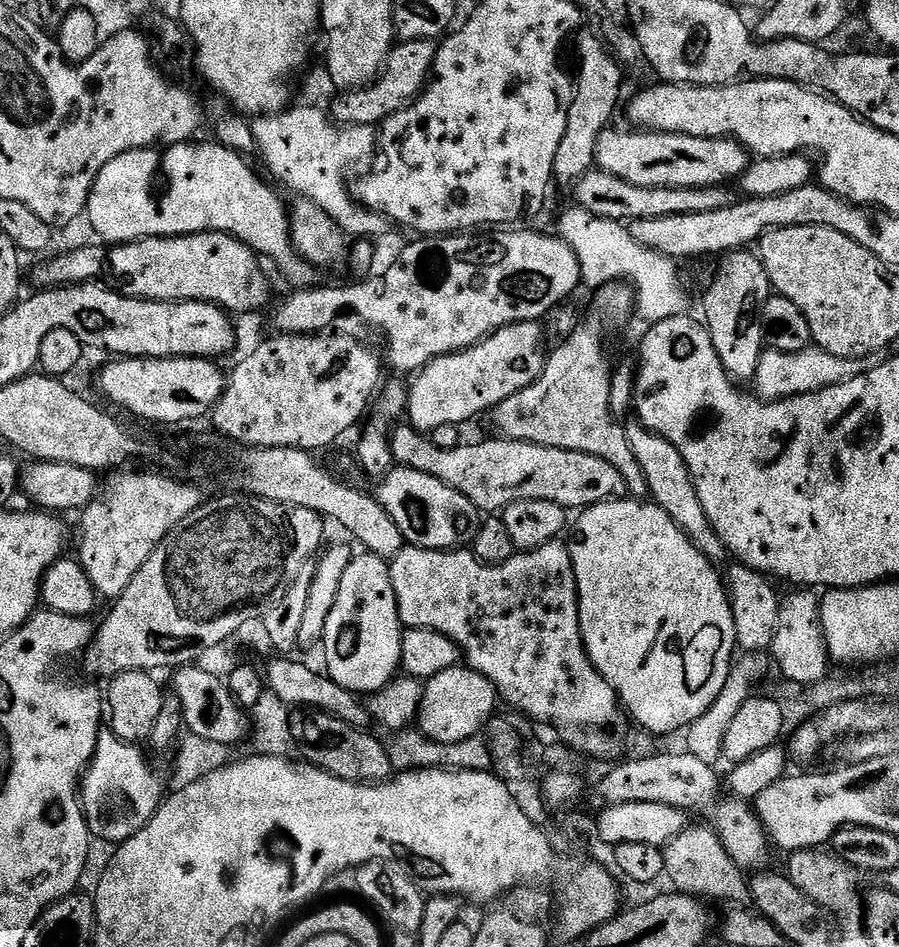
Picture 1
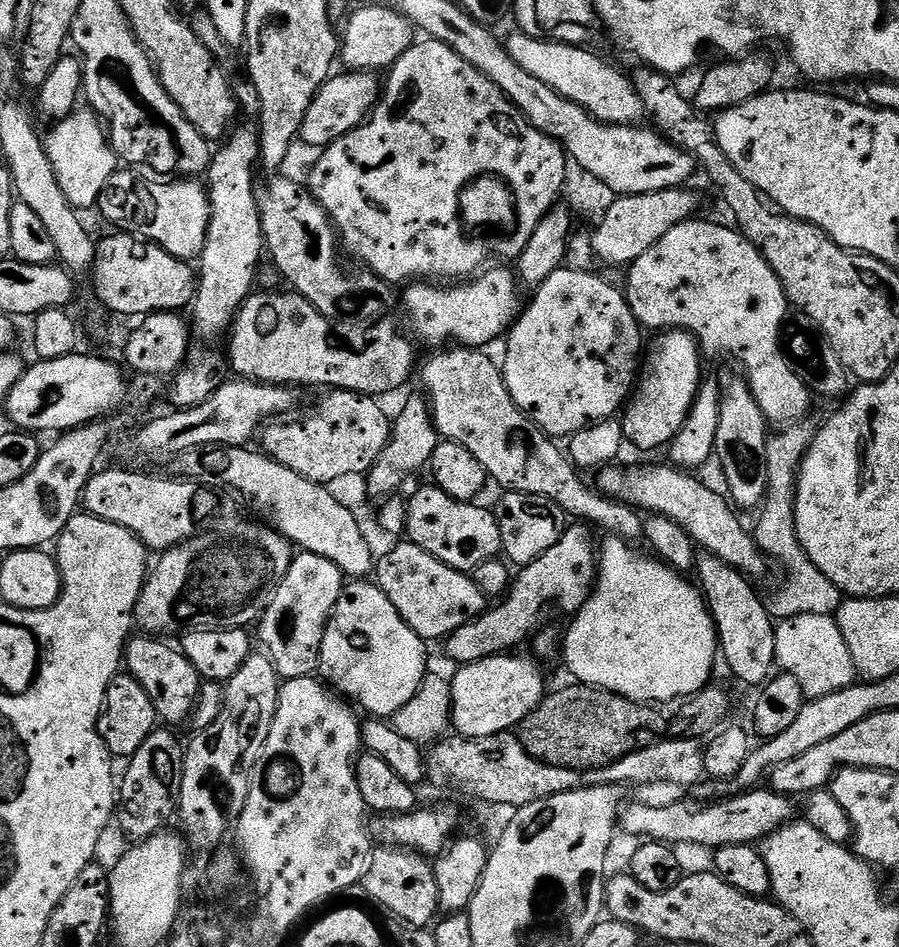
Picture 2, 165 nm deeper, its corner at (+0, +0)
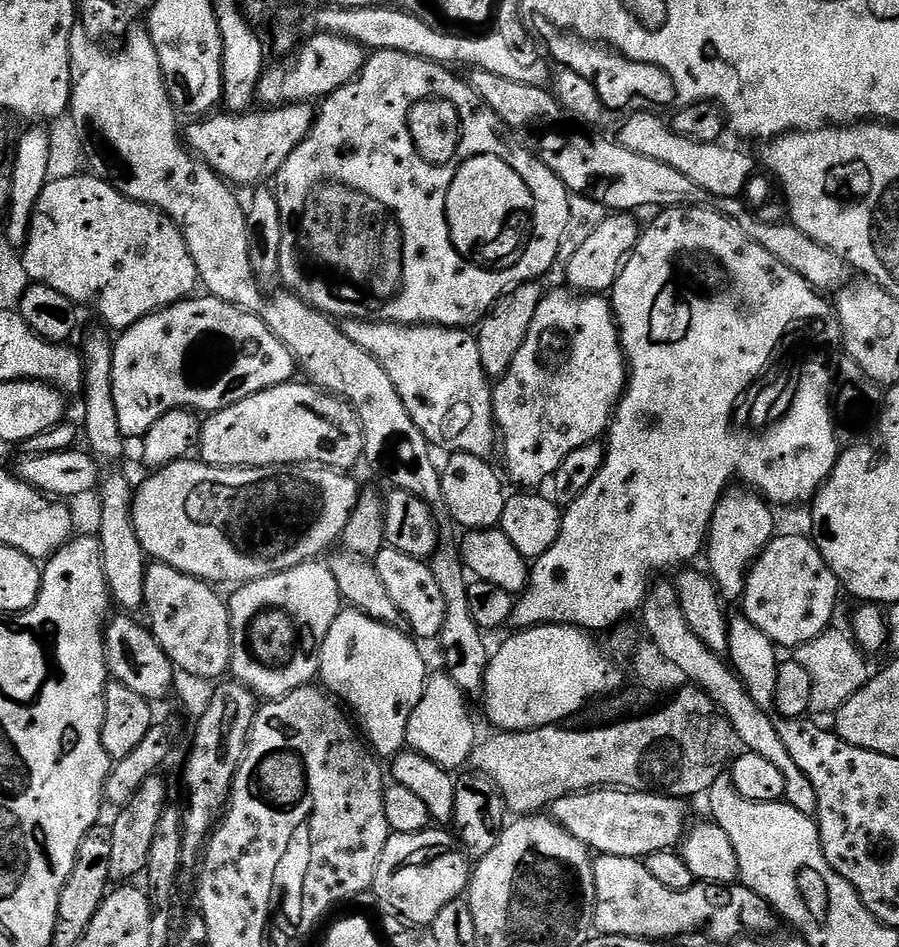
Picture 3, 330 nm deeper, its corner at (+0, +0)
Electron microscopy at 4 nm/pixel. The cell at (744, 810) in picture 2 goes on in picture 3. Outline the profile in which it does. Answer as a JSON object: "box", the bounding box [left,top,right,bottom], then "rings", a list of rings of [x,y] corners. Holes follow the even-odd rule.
{"box":[550,788,690,858],"rings":[[[597,788],[591,792],[575,792],[573,796],[558,798],[550,806],[550,815],[593,853],[602,856],[646,858],[655,852],[675,849],[683,841],[690,824],[688,804],[687,799],[678,796],[661,796],[658,792],[630,792],[619,788]]]}

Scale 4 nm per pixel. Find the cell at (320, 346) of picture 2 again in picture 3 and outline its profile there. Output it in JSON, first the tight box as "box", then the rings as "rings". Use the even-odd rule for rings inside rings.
{"box":[112,294,298,438],"rings":[[[207,294],[185,298],[169,308],[152,312],[117,336],[120,337],[115,337],[112,345],[112,389],[114,406],[118,406],[118,426],[125,438],[143,438],[150,426],[170,410],[187,408],[197,414],[211,414],[242,402],[242,398],[250,398],[250,394],[287,384],[298,372],[290,350],[278,342],[260,317]]]}

